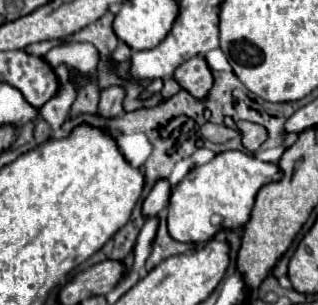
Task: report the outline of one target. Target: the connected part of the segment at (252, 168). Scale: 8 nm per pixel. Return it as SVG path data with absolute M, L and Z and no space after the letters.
M227 150L217 154L209 164L193 168L171 192L169 198L169 216L167 226L169 234L179 242L193 242L193 244L207 244L217 228L209 222L213 214L221 214L225 218L225 230L239 230L247 224L255 196L261 186L279 180L283 174L277 164L261 162L255 156Z

